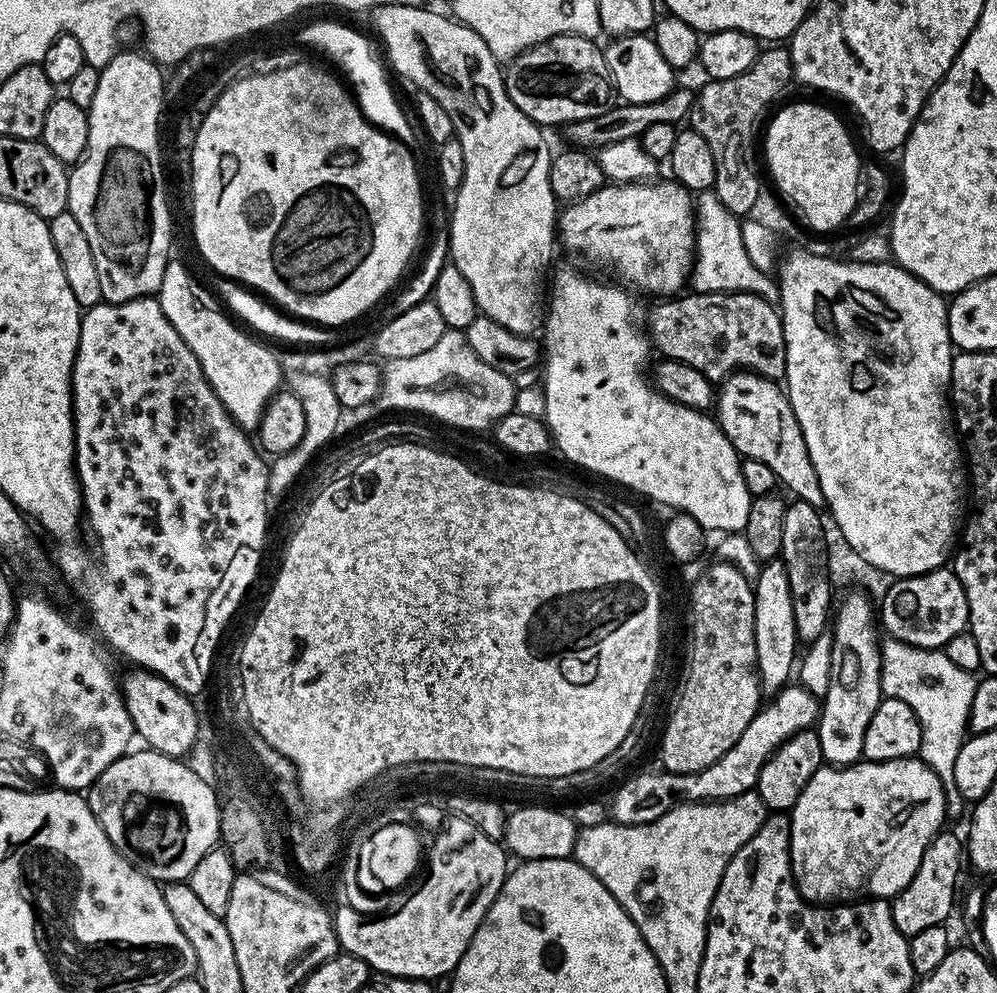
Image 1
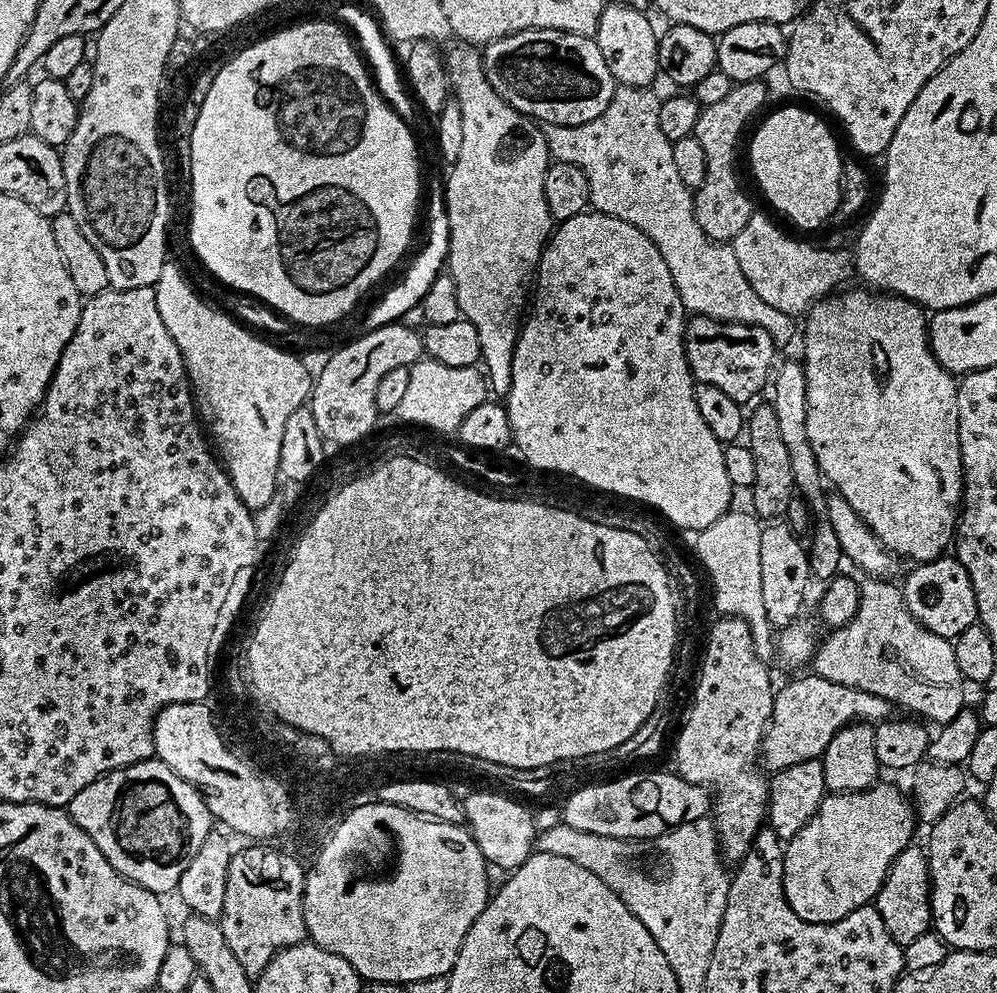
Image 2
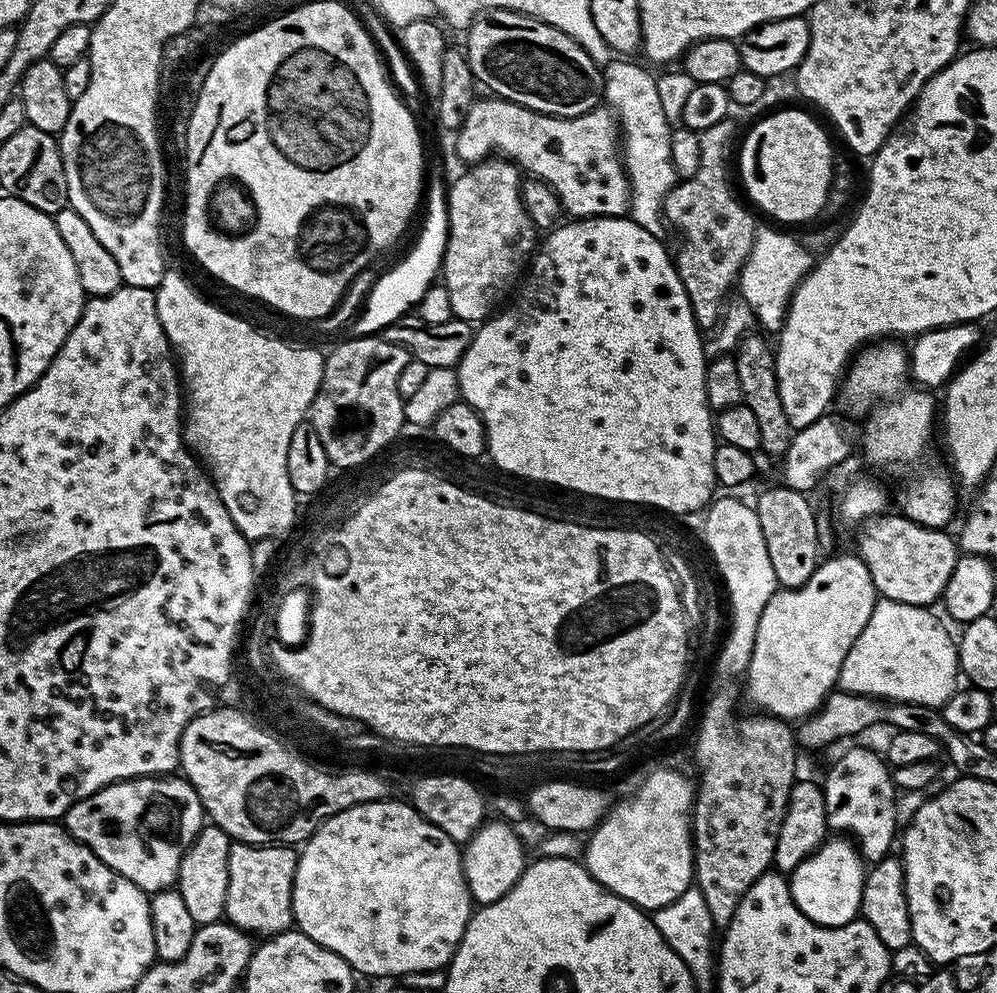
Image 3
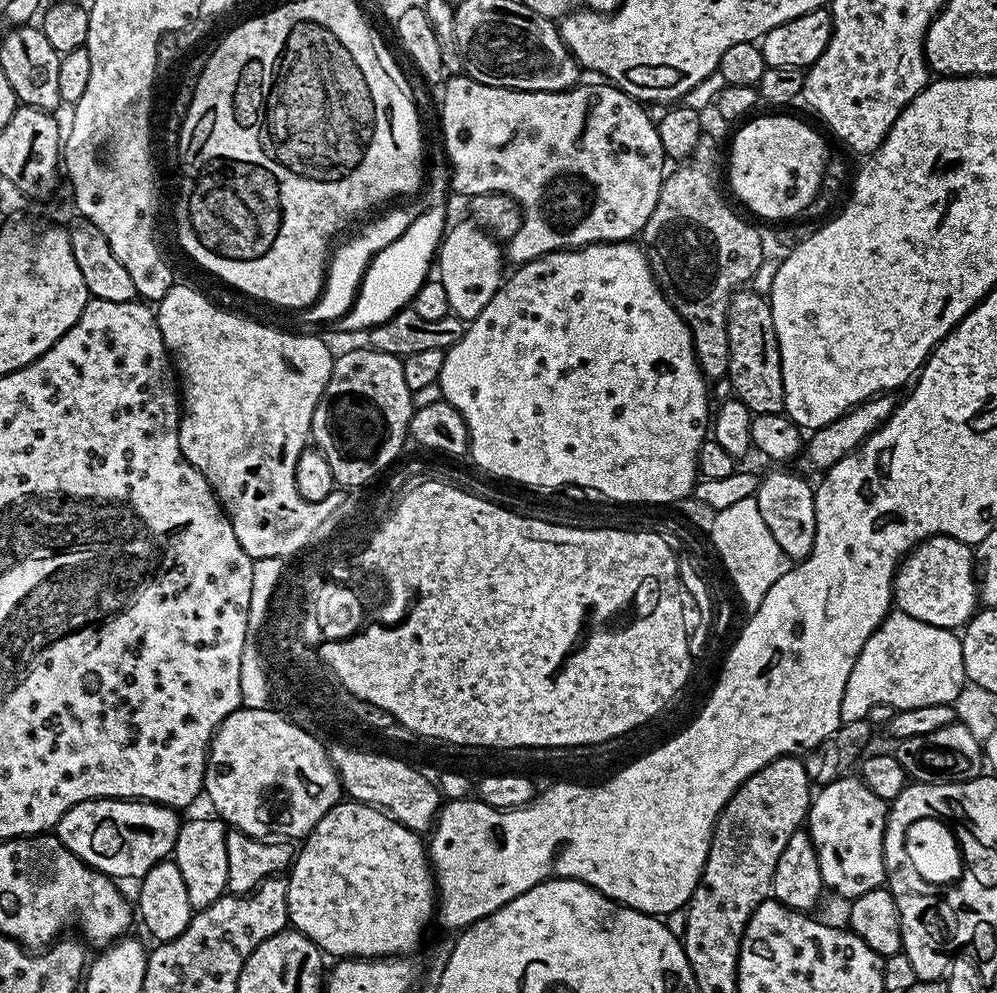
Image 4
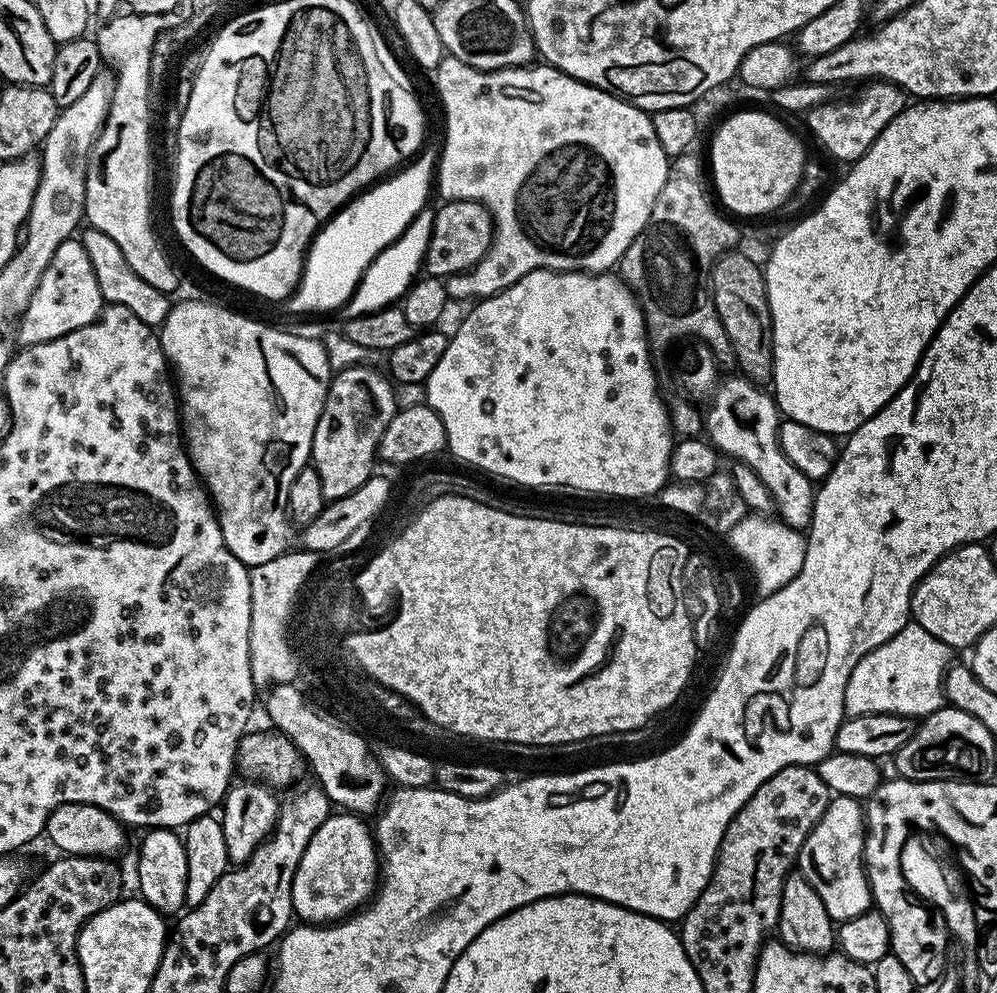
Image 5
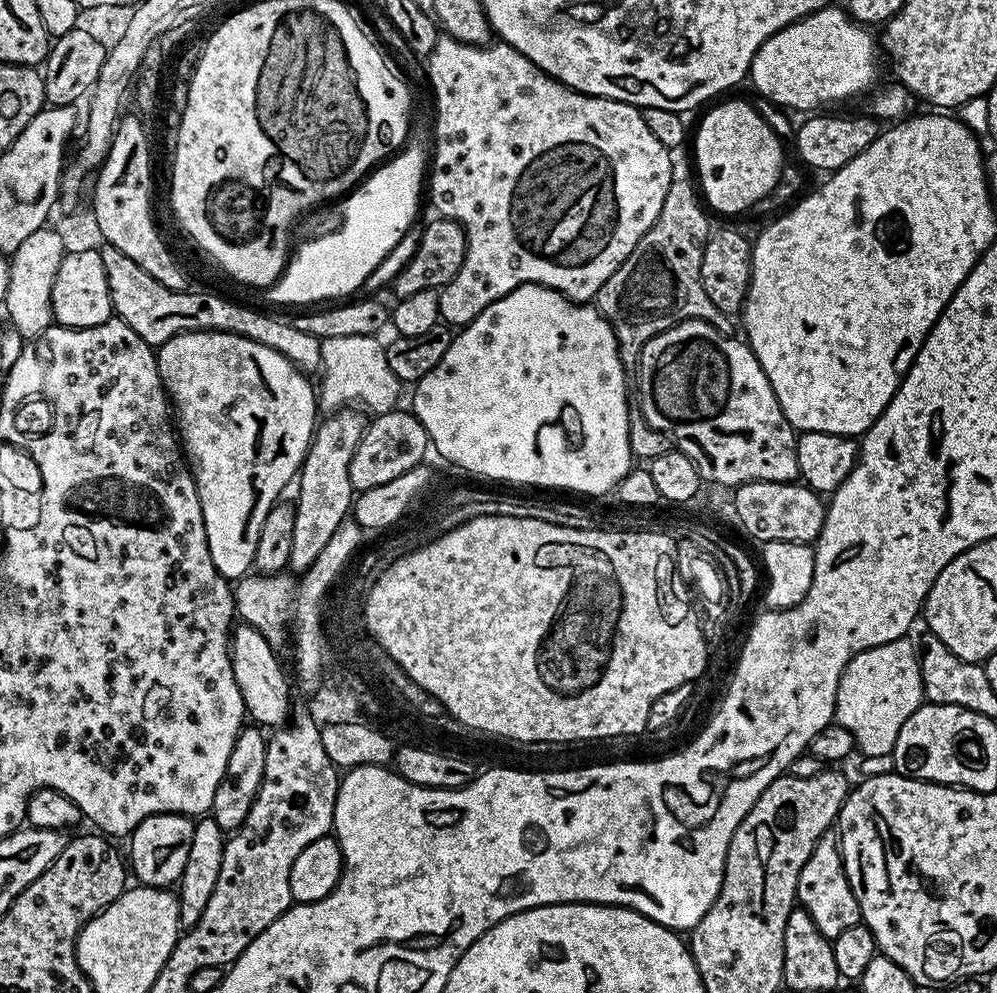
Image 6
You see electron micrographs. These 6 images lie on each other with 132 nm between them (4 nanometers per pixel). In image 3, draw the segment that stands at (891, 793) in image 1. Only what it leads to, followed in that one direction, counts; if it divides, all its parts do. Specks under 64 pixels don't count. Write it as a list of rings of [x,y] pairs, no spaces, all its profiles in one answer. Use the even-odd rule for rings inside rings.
[[[825,839],[790,874],[792,897],[798,910],[802,910],[802,914],[816,924],[827,928],[845,928],[851,920],[860,916],[865,871],[866,861],[851,839]]]

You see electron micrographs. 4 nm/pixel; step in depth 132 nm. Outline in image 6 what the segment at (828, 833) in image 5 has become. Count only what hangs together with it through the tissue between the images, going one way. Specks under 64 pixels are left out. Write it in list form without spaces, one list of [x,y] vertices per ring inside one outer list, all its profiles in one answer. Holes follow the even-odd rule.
[[[835,835],[822,837],[814,846],[810,858],[806,858],[806,866],[802,866],[798,874],[796,899],[799,907],[805,908],[810,918],[814,918],[814,926],[818,926],[818,930],[822,930],[828,940],[838,938],[842,930],[861,923],[858,898],[854,898],[854,890],[850,890],[840,853],[840,842]]]

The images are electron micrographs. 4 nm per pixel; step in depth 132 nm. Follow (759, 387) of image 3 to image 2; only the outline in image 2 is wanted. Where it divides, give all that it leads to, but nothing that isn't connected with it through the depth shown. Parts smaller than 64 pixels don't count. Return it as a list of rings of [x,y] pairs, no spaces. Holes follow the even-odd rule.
[[[757,403],[757,408],[753,412],[749,411],[746,416],[746,447],[754,454],[750,508],[761,521],[776,522],[787,517],[790,502],[797,495],[796,483],[794,470],[790,466],[790,450],[786,450],[786,442],[782,442],[782,430],[778,430],[776,409],[771,403],[759,404]]]

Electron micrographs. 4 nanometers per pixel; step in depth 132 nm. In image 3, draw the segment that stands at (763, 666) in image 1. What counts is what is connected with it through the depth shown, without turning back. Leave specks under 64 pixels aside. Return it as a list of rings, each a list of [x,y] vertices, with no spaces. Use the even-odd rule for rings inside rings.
[[[783,486],[768,488],[754,501],[759,525],[770,554],[774,575],[781,589],[802,586],[814,574],[822,553],[818,544],[817,509],[812,508],[809,497]]]

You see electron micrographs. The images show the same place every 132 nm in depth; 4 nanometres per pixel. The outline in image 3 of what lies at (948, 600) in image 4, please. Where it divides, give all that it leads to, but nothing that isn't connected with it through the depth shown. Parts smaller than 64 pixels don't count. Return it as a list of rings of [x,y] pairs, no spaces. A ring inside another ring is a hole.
[[[903,514],[888,515],[869,516],[859,525],[855,551],[866,562],[866,570],[870,570],[870,578],[883,599],[928,608],[943,597],[946,582],[954,574],[957,541],[951,531],[927,528]]]

